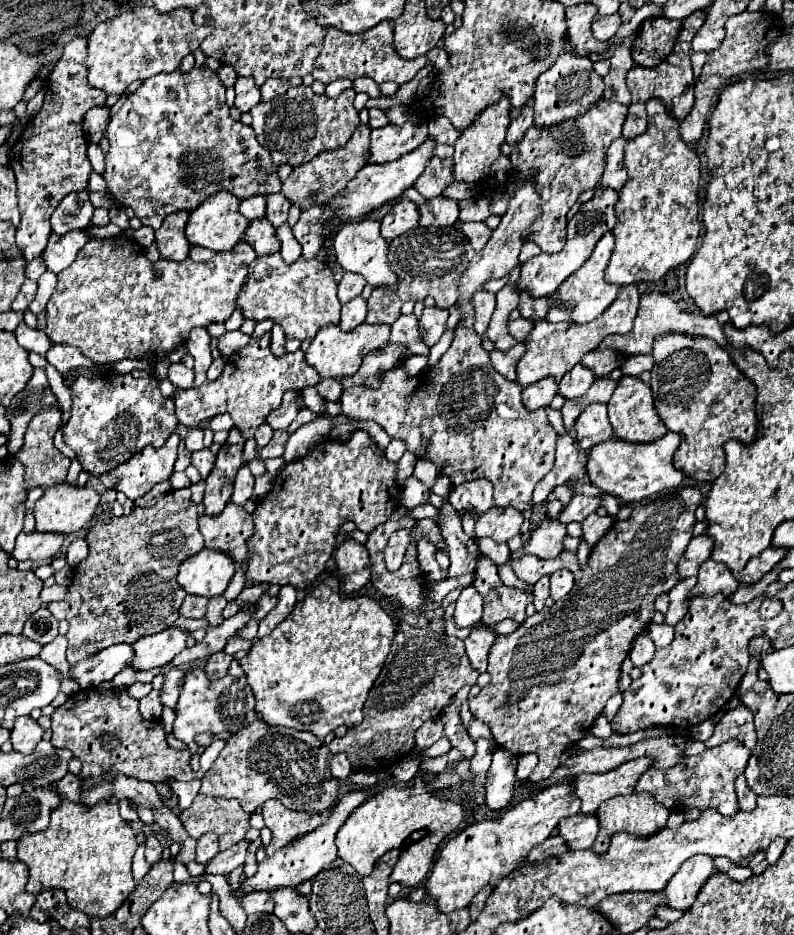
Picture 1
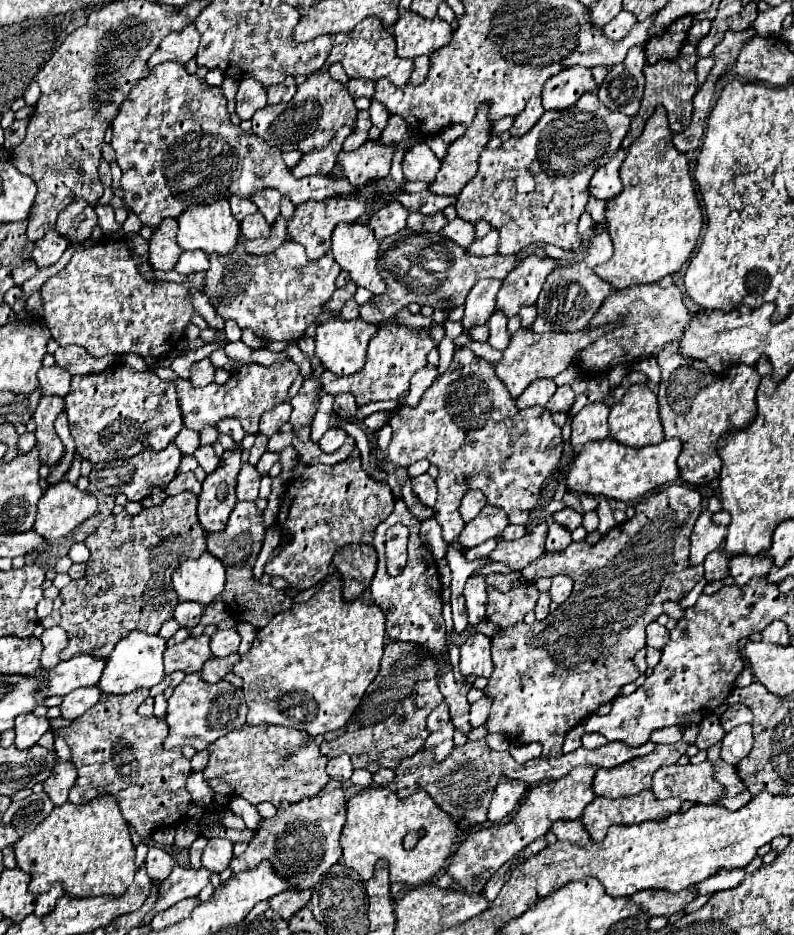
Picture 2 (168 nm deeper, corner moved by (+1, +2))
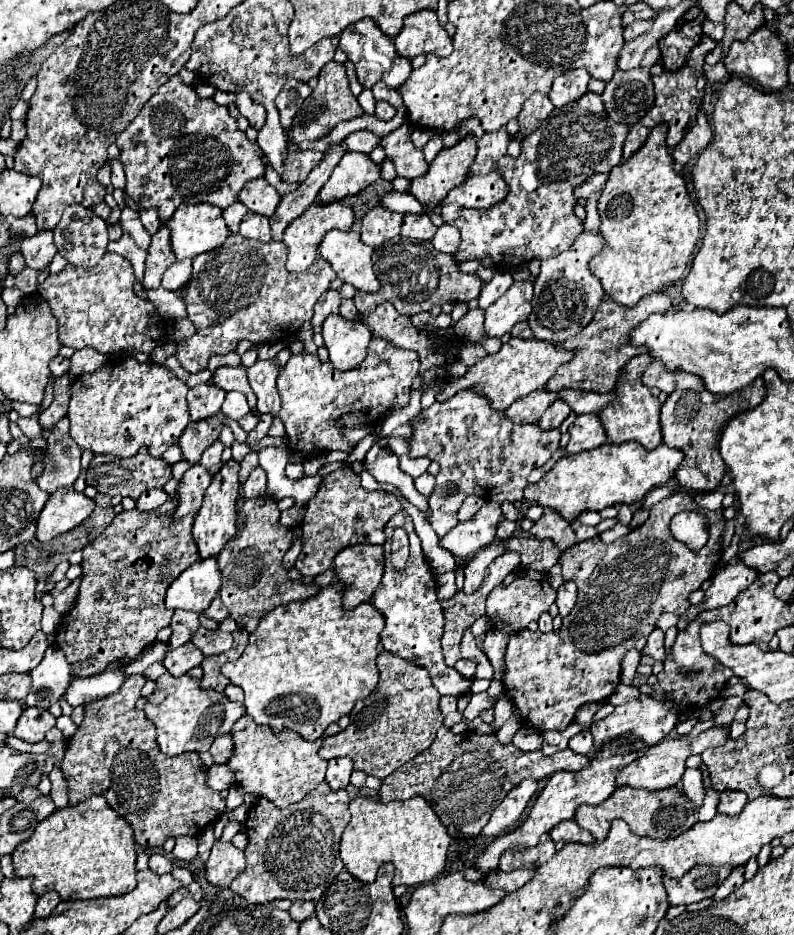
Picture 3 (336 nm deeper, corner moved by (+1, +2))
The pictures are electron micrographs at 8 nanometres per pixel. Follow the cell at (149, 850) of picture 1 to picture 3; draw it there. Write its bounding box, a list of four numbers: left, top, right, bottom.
[148,855,172,875]

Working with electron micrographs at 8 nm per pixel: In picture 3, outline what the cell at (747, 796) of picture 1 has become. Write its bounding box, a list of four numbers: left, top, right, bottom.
[718,793,748,815]

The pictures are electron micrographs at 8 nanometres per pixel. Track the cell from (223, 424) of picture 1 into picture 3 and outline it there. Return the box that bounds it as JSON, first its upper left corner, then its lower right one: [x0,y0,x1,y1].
[222,391,250,419]

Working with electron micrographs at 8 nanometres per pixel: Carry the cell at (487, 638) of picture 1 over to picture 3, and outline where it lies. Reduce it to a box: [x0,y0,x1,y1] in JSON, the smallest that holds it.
[454,659,476,679]

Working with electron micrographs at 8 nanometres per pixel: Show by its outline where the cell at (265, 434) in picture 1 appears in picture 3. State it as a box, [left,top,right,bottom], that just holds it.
[240,451,258,483]

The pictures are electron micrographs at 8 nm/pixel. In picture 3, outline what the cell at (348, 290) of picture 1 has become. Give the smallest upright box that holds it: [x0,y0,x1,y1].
[312,291,340,325]

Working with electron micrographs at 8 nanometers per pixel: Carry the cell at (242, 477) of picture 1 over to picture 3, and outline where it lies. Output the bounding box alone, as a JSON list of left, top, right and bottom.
[242,465,266,499]

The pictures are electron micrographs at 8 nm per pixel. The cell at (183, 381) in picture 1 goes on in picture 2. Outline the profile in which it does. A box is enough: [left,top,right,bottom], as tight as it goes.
[188,359,214,387]

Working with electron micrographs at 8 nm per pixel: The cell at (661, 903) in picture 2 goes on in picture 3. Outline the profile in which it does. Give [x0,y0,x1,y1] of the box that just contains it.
[664,865,732,905]

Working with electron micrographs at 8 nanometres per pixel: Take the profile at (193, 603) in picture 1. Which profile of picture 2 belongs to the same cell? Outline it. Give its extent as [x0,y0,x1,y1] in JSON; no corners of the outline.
[174,601,204,629]

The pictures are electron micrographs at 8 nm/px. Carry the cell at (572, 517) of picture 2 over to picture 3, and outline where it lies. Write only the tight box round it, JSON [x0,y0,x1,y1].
[530,511,576,551]

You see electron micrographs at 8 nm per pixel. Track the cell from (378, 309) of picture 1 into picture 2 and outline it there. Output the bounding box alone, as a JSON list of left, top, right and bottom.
[360,231,514,323]

